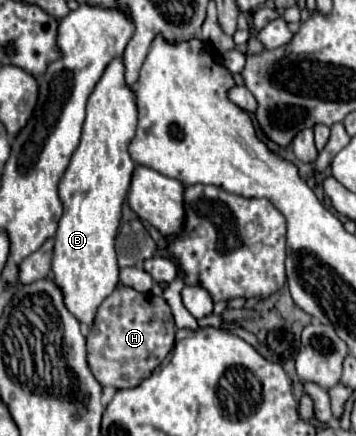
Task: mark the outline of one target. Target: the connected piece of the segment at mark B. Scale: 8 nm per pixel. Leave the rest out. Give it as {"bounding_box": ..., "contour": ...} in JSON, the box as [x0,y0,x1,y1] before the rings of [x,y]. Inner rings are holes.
{"bounding_box":[53,58,137,326],"contour":[[[115,58],[91,92],[81,142],[59,182],[63,216],[55,234],[53,272],[55,282],[63,290],[67,310],[85,326],[91,326],[99,302],[103,302],[103,298],[107,298],[119,284],[115,234],[135,170],[135,162],[127,148],[137,126],[135,94],[125,84],[123,70],[121,58]]]}

